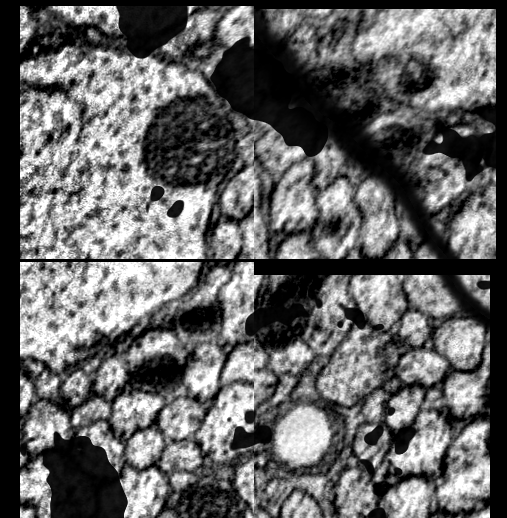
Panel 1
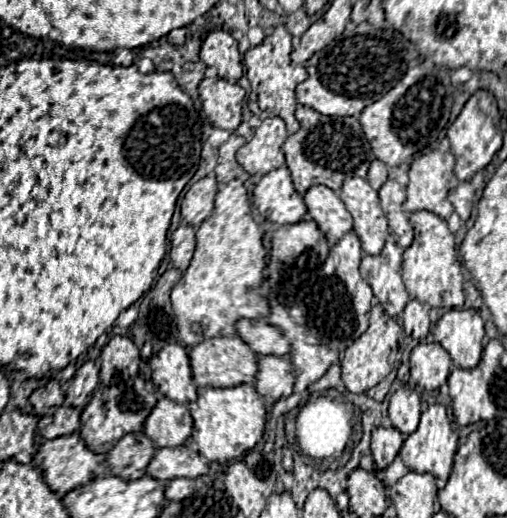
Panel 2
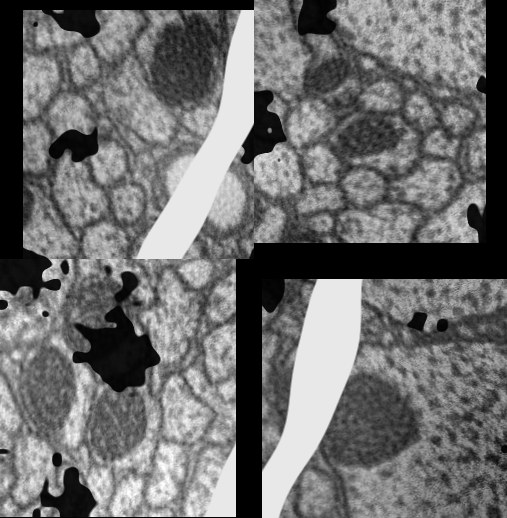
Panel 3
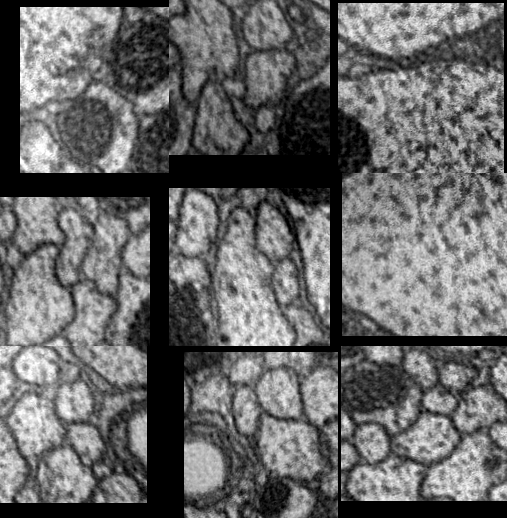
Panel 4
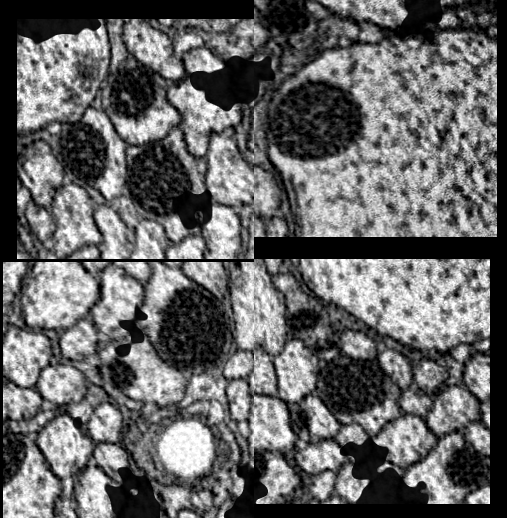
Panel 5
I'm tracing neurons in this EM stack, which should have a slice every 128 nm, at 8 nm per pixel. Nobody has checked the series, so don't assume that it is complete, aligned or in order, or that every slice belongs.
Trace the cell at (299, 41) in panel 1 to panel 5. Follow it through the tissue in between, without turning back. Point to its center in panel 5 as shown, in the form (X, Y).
(148, 46)

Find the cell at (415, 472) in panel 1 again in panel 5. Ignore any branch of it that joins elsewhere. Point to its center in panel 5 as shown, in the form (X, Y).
(67, 443)

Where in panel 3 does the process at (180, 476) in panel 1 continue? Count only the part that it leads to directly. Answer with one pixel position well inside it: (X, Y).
(321, 224)

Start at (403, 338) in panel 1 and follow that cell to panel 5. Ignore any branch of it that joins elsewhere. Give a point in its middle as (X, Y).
(78, 342)

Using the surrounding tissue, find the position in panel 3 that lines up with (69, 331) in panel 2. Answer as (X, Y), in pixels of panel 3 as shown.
(441, 58)

